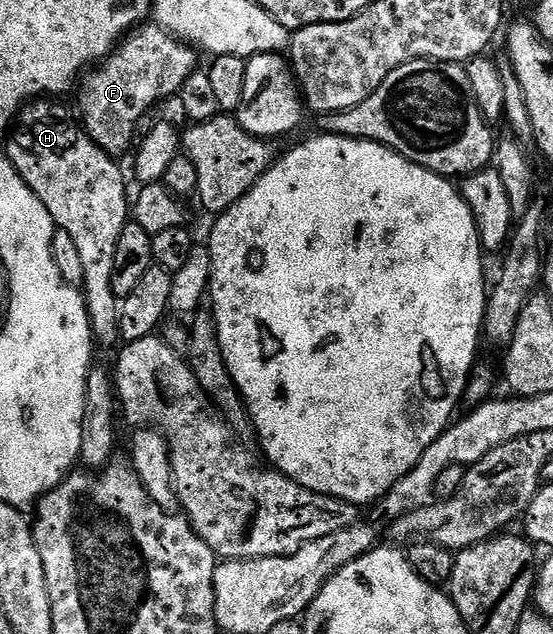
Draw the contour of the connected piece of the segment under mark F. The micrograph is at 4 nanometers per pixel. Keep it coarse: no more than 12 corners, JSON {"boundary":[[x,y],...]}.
{"boundary":[[154,22],[86,77],[78,115],[122,157],[135,124],[197,71],[192,45]]}

